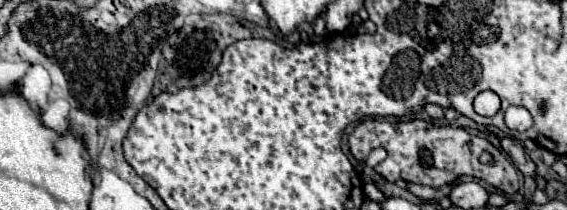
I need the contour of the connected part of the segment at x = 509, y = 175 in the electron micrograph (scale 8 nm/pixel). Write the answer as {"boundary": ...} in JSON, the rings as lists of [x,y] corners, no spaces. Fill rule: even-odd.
{"boundary":[[[366,120],[360,122],[348,138],[350,152],[356,160],[366,160],[374,148],[384,148],[388,158],[376,166],[376,172],[386,178],[388,182],[406,180],[414,184],[434,186],[440,188],[444,184],[454,182],[458,176],[474,176],[486,180],[488,184],[500,188],[506,194],[514,194],[520,188],[520,178],[508,154],[496,146],[492,146],[486,138],[466,132],[464,128],[434,128],[424,120],[410,120],[410,122],[386,122],[386,120]],[[488,150],[494,154],[494,164],[486,166],[478,160],[478,154]]]}

